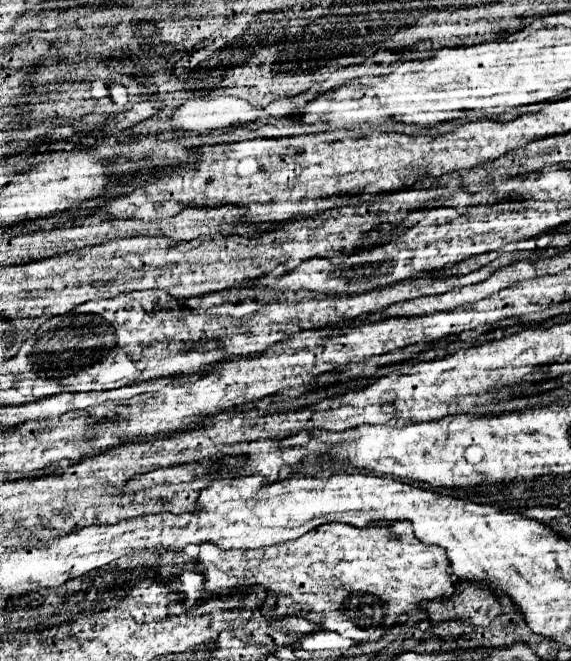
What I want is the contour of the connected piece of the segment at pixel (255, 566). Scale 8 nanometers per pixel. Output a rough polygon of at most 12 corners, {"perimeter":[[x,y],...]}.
{"perimeter":[[410,521],[326,523],[264,549],[198,547],[204,593],[262,585],[376,641],[454,593]]}

